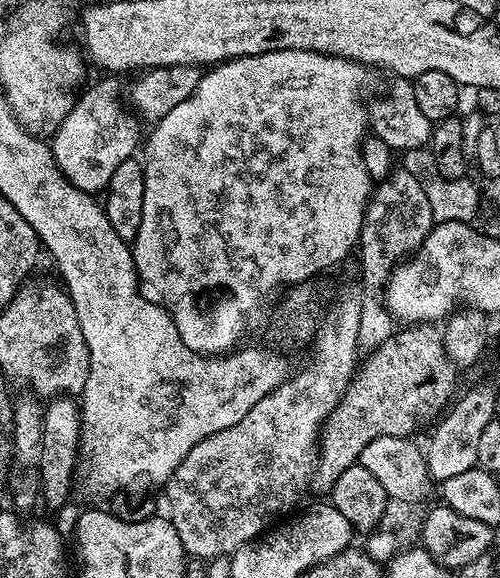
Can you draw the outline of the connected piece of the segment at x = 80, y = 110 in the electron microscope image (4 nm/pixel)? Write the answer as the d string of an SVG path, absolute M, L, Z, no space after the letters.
M106 79L110 80L102 80L99 84L92 85L82 97L79 95L71 103L66 115L62 117L60 123L55 127L59 128L54 132L54 141L49 141L48 144L50 153L54 156L54 161L58 164L58 169L66 180L82 192L91 194L101 193L112 178L116 166L120 166L120 162L131 159L135 155L134 151L137 148L139 151L140 148L140 136L138 140L139 121L127 111L124 104L124 109L122 109L122 104L118 101L118 84L114 81L117 79Z

